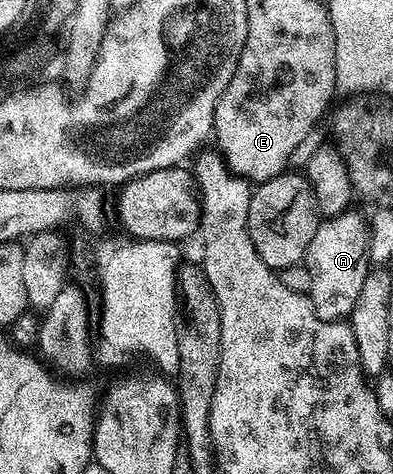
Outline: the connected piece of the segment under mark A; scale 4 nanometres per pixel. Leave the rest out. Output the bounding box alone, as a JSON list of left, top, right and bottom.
[307,211,371,321]

